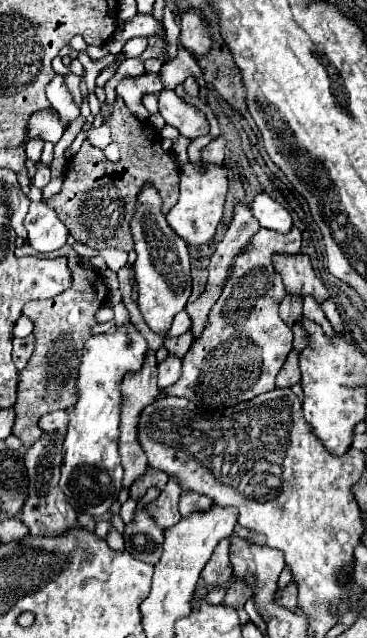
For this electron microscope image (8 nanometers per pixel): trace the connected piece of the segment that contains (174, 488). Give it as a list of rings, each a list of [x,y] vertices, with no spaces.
[[[169,477],[169,483],[167,487],[159,493],[157,499],[149,501],[145,505],[145,509],[149,511],[149,515],[153,517],[153,521],[157,525],[161,525],[163,529],[171,529],[171,525],[175,525],[181,515],[177,511],[177,503],[179,503],[179,495],[181,495],[181,489],[179,489],[179,483]]]

